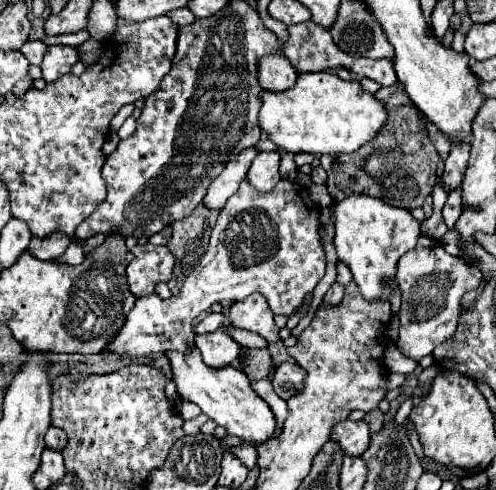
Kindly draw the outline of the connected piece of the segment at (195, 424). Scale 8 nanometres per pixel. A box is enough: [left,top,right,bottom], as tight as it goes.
[183,414,207,434]

